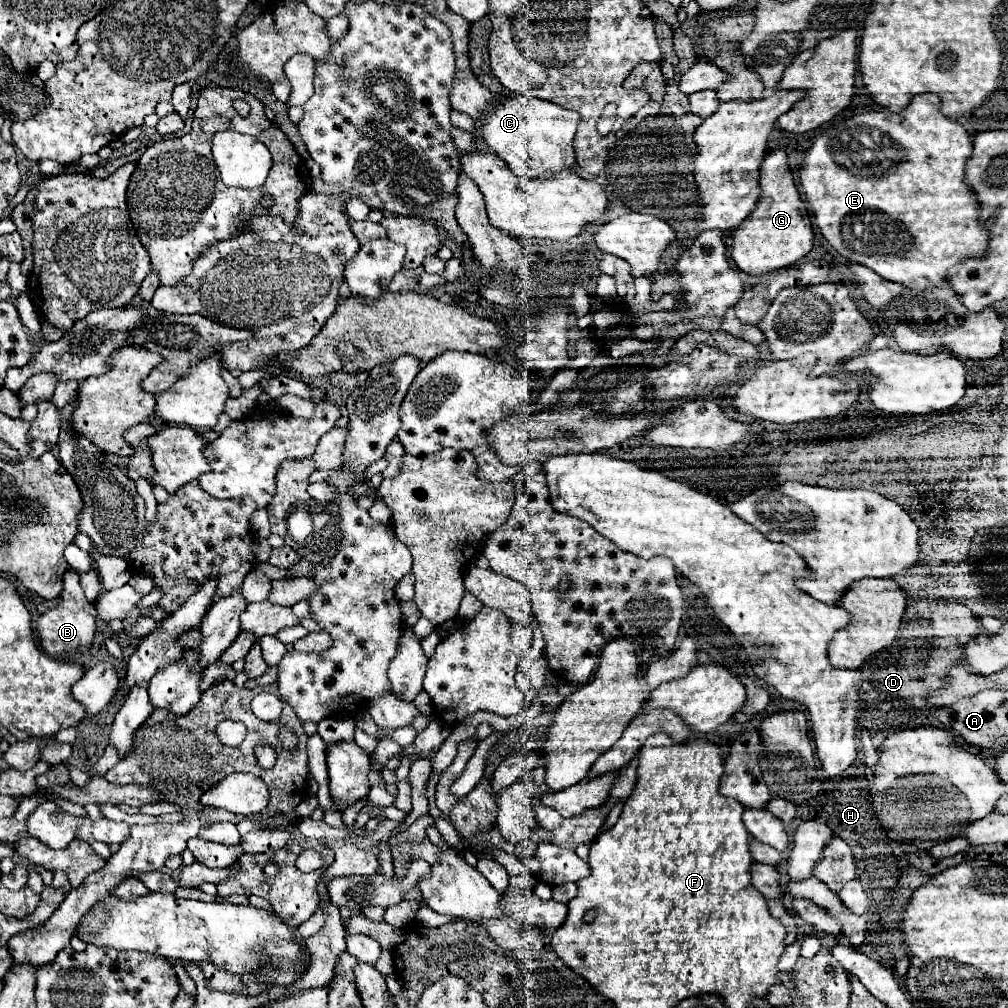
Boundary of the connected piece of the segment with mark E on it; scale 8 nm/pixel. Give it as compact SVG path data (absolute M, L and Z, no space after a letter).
M934 93L918 94L908 104L906 114L894 114L894 112L888 114L888 110L870 110L870 112L854 114L854 116L838 116L830 122L828 130L820 132L812 140L810 150L806 152L802 164L798 166L798 180L800 180L802 194L804 194L806 202L812 206L814 224L820 228L820 232L828 240L828 244L834 246L850 262L858 262L858 264L874 270L876 274L880 274L886 280L892 280L892 282L898 282L902 286L916 288L916 290L944 284L946 282L944 276L946 276L948 268L962 260L982 258L986 252L986 244L988 244L988 230L990 230L990 224L994 222L994 220L988 220L986 224L978 222L978 202L974 200L974 192L970 192L970 188L966 188L966 184L964 184L964 166L972 152L972 140L970 140L968 132L958 122L946 118L940 112L941 102L939 99L938 95Z

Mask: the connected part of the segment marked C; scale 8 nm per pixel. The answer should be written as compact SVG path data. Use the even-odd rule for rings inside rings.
M514 94L506 102L498 102L482 116L482 136L492 152L496 152L512 172L522 176L550 176L562 170L572 170L574 160L574 134L580 124L580 116L574 110L558 104Z

